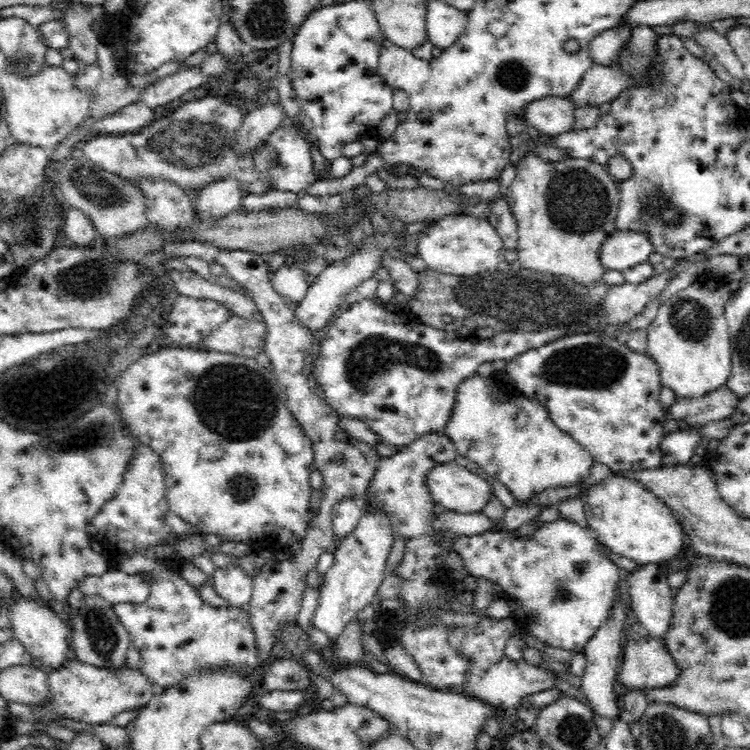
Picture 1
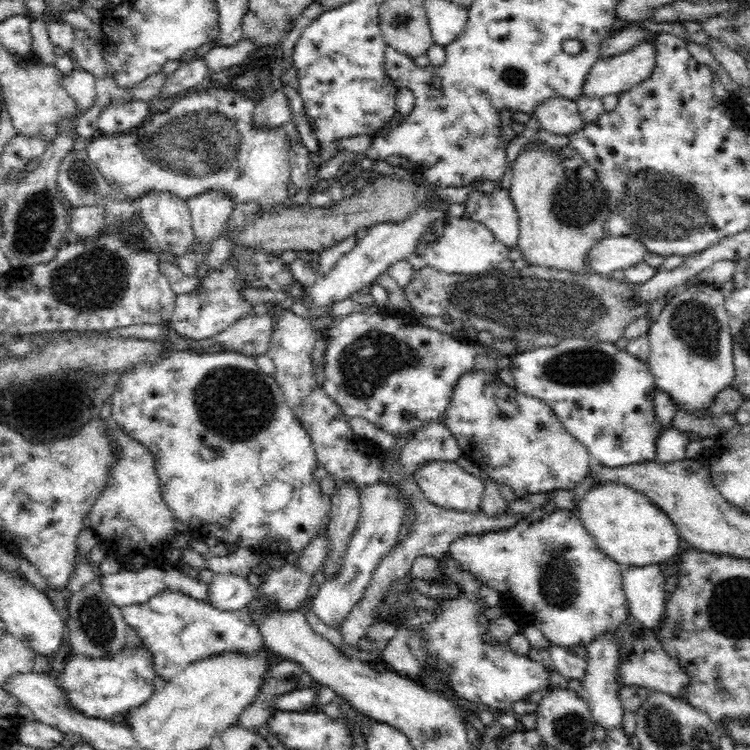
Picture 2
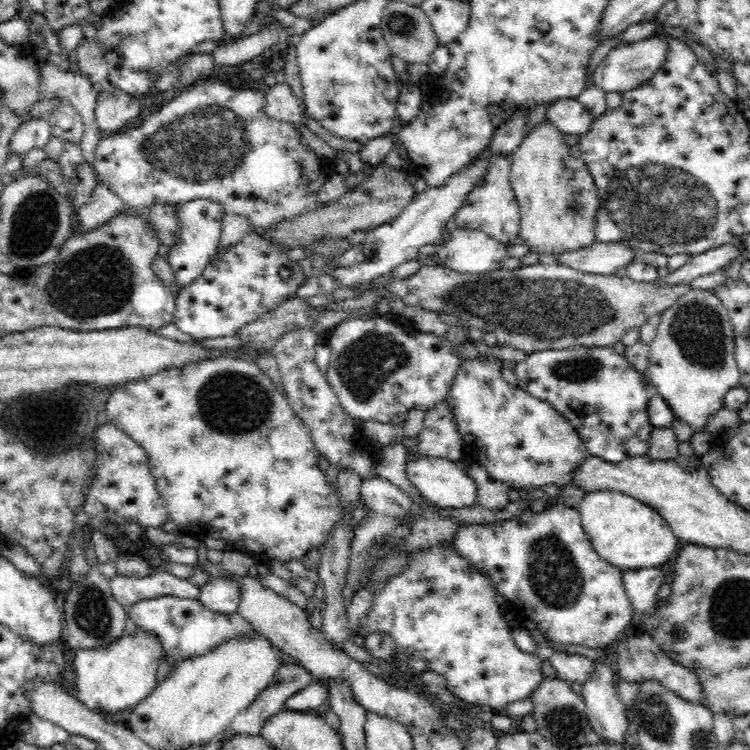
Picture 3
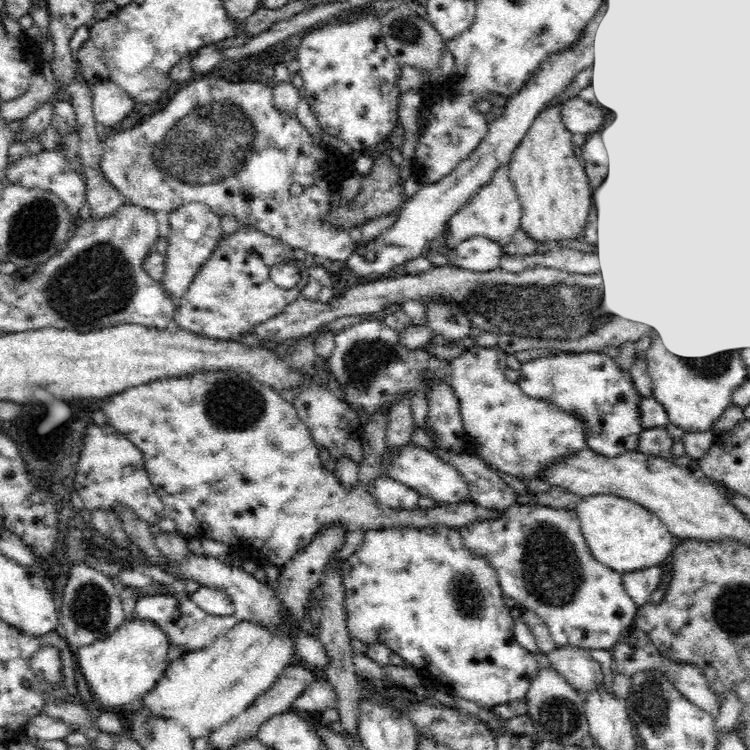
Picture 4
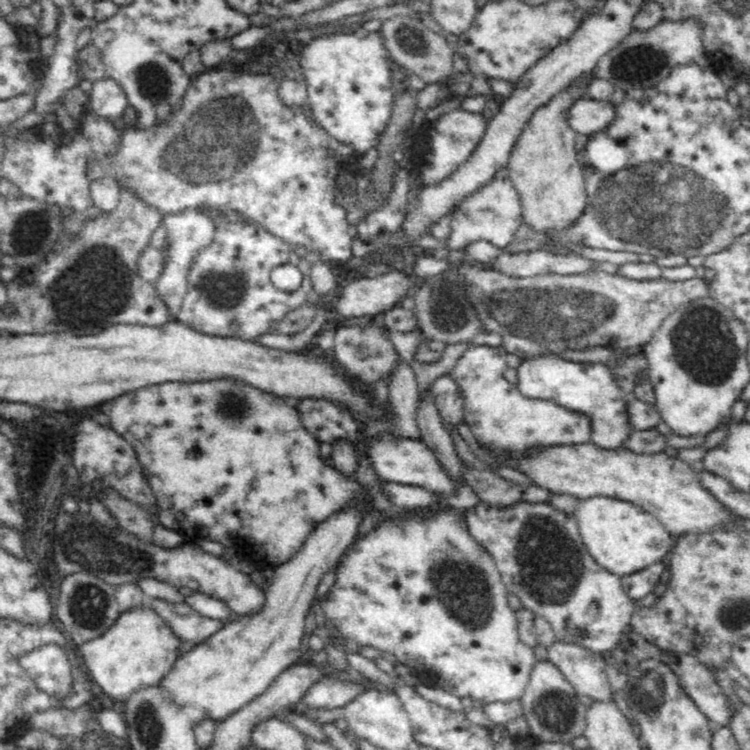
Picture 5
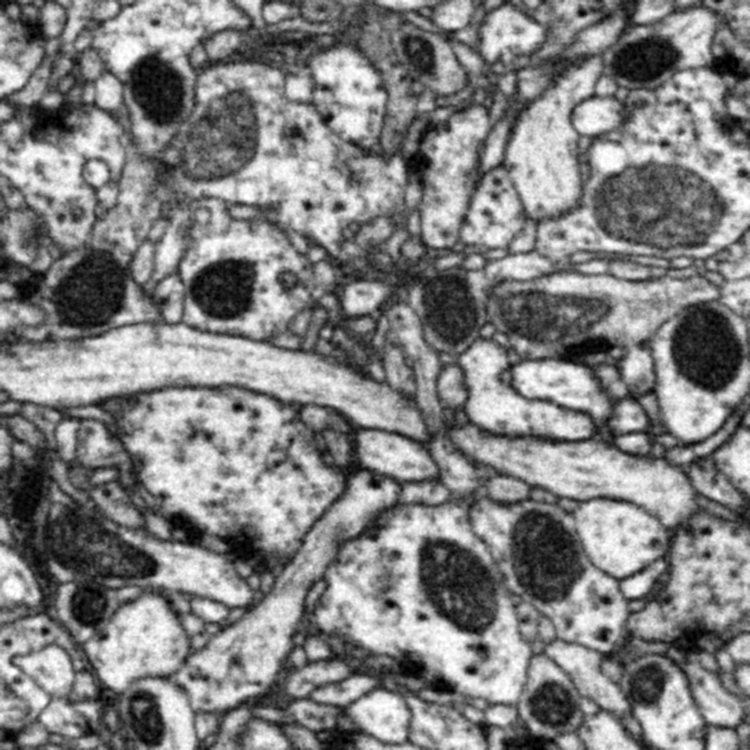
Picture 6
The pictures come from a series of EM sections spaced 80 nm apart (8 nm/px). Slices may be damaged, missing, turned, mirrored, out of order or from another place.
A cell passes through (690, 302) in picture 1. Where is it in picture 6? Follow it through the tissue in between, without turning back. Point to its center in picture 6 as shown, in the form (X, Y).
(704, 369)

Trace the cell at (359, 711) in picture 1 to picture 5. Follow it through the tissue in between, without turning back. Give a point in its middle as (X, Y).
(279, 736)

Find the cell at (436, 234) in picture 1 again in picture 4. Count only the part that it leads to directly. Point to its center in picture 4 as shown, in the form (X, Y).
(480, 254)

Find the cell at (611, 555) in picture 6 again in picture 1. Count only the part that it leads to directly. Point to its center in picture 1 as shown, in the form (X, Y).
(625, 518)

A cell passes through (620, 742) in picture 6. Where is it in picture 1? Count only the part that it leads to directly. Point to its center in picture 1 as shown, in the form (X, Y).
(603, 652)

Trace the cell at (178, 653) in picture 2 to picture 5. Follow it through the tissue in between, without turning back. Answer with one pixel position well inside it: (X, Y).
(191, 627)

